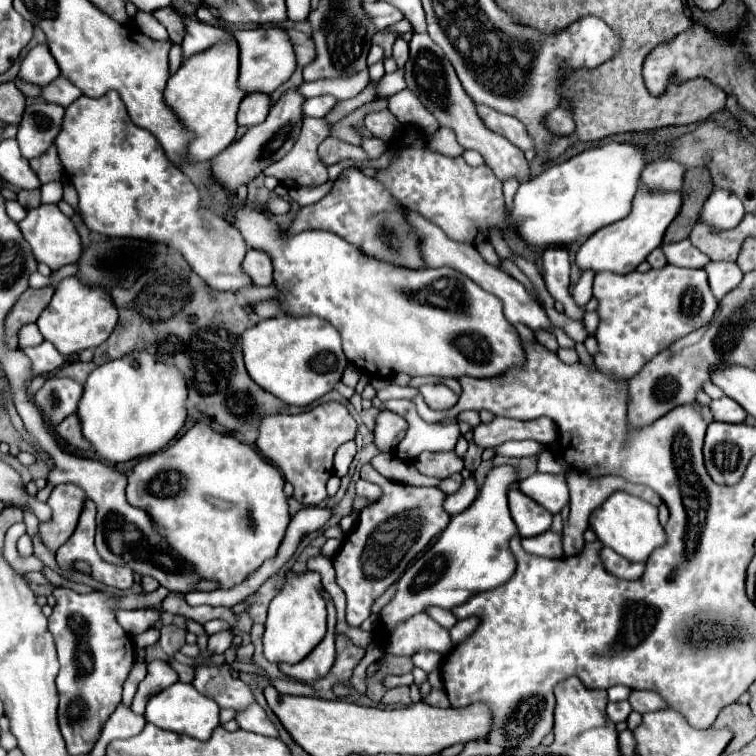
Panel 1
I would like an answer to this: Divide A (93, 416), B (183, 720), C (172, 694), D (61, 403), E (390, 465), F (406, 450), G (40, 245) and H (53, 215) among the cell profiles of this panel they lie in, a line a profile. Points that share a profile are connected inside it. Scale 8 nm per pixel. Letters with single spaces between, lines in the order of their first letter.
A
B C
D
E
F
G H

